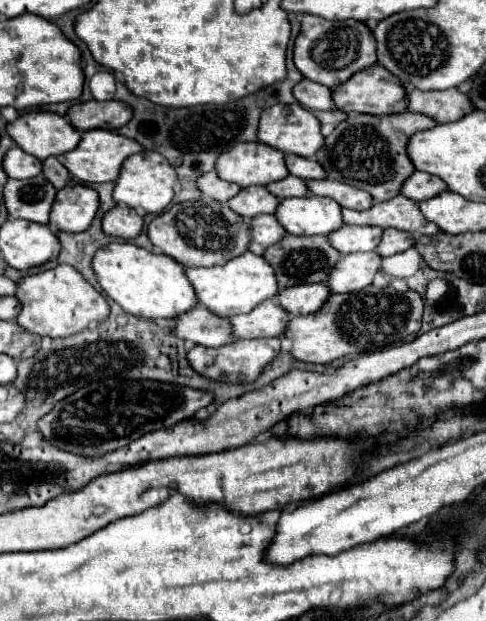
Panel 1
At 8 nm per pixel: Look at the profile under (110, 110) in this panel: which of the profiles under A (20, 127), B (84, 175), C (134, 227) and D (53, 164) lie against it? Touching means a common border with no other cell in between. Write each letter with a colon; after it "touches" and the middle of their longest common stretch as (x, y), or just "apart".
A: touches (71, 125)
B: touches (99, 128)
C: apart
D: apart

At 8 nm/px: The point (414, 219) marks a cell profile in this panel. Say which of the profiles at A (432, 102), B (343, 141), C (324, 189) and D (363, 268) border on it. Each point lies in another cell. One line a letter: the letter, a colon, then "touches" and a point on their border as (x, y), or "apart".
A: apart
B: touches (386, 200)
C: touches (358, 210)
D: apart

